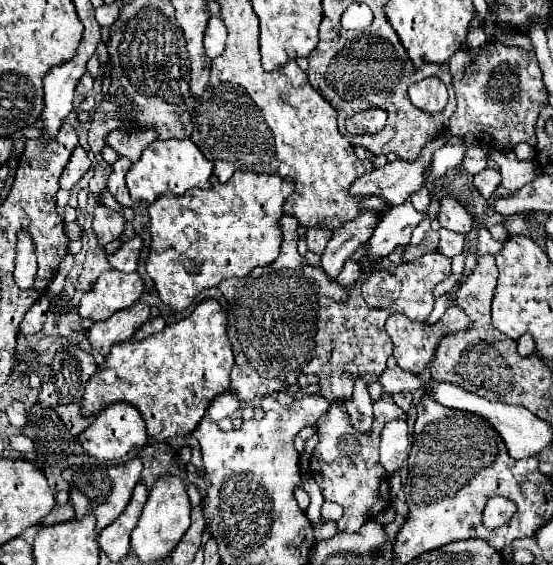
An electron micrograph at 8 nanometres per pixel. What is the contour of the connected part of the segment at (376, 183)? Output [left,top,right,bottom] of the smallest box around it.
[350,134,448,204]

